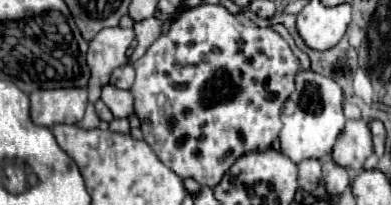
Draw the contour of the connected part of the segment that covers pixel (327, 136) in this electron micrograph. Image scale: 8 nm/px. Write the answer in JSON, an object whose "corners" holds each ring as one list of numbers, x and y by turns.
{"corners":[[315,71,297,73,295,91,285,101,285,107,281,113,283,129,279,133,281,151,293,163,299,163,303,159,321,159,321,157,331,155,337,135,343,131,343,125,345,125,341,101,343,101,343,91,333,79,323,77]]}

